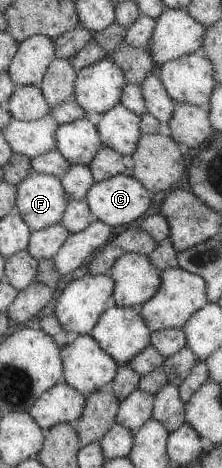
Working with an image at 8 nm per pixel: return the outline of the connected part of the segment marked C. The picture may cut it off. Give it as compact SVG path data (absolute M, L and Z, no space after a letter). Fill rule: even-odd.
M114 175L94 183L83 200L92 221L111 227L136 222L153 206L151 194L131 175Z

